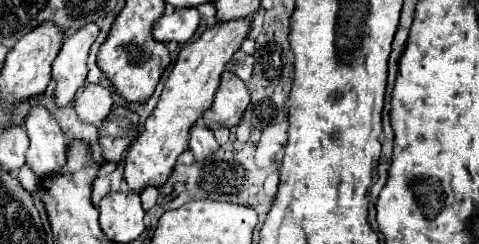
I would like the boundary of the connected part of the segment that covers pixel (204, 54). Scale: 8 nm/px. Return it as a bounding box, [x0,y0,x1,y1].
[125,20,249,192]

